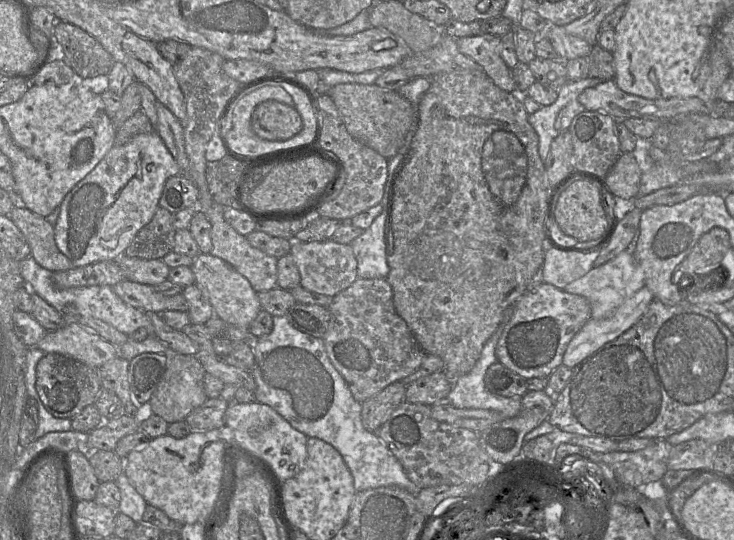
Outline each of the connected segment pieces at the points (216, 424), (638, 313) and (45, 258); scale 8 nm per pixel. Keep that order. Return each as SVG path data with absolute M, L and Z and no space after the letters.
M222 397L208 398L201 406L194 409L185 419L191 432L205 432L222 429L225 412L229 403Z
M643 287L609 318L602 320L591 318L569 342L562 364L574 368L602 346L618 338L642 317L653 300L652 292Z
M18 203L9 218L24 235L31 248L31 257L43 268L51 271L65 271L74 268L71 261L58 249L54 226L22 203Z

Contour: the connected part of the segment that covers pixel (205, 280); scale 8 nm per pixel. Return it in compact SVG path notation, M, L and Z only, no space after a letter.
M199 253L194 258L191 269L195 277L195 284L209 300L214 315L230 325L249 328L262 308L257 292L248 280L228 263L211 254Z

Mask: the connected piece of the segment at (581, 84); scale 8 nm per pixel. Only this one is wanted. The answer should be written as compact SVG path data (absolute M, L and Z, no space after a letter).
M585 78L578 81L567 81L558 89L556 101L529 115L529 123L538 135L538 150L542 161L547 160L553 140L569 126L585 107L579 102L579 95L587 88L594 87L605 80Z

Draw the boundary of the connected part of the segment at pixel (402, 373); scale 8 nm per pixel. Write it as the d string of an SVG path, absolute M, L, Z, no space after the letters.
M356 279L347 289L333 297L328 310L330 322L323 338L327 355L346 381L354 399L360 403L376 395L391 383L413 374L426 356L406 322L396 312L392 288L386 279Z

